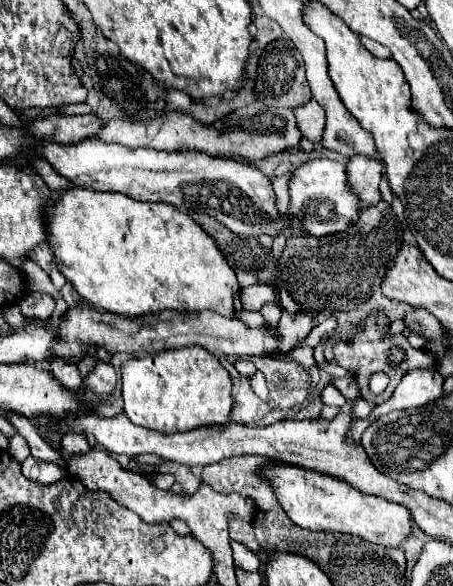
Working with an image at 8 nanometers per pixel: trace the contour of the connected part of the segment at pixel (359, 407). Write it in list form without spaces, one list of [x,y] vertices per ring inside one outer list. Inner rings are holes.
[[[356,398],[356,400],[352,400],[350,404],[352,404],[352,414],[354,414],[356,418],[366,418],[368,412],[374,408],[374,404],[370,404],[370,402],[362,400],[362,398]]]

